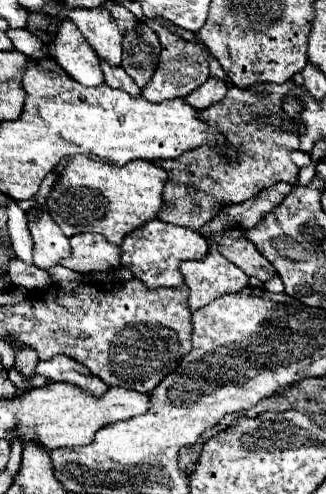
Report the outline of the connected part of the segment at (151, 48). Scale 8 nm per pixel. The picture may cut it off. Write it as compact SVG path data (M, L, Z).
M142 24L140 32L128 32L122 38L124 54L122 54L122 68L132 76L132 80L144 88L154 76L154 68L158 66L160 56L160 42L152 28Z

